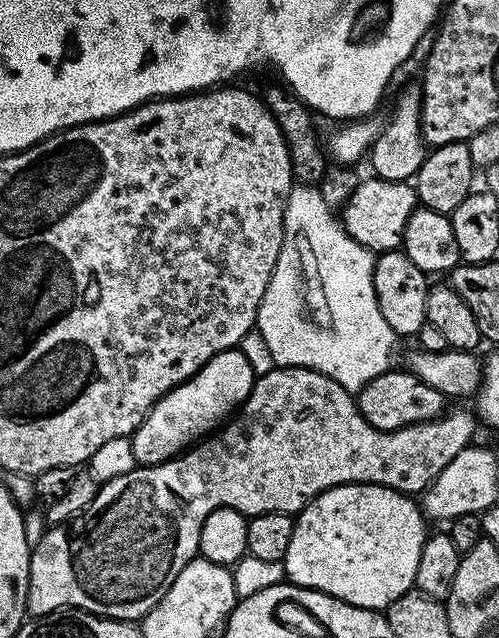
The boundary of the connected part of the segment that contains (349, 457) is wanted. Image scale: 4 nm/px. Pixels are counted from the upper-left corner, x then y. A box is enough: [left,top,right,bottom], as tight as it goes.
[26,366,476,621]

